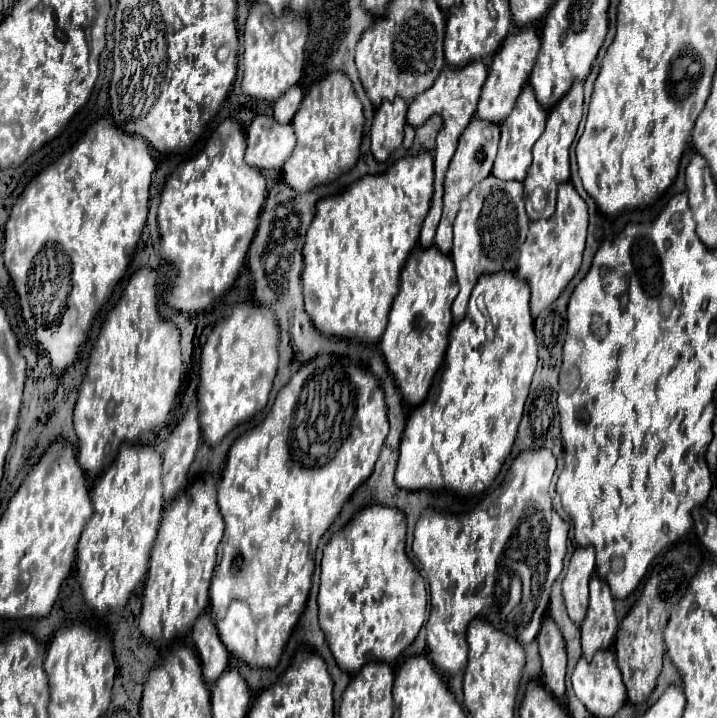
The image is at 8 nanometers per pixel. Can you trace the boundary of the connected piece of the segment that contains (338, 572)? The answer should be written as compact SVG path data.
M369 505L363 507L355 513L355 517L341 529L337 531L329 543L323 549L323 559L321 559L321 585L319 585L319 625L325 631L327 643L331 647L333 657L337 659L339 667L353 673L359 673L359 669L369 663L371 659L379 659L383 663L395 663L395 659L413 643L413 639L417 637L423 621L425 621L425 605L427 605L427 589L425 589L425 581L419 575L419 571L413 567L413 563L409 561L407 553L405 553L405 513L395 509L395 507L385 507L385 505Z

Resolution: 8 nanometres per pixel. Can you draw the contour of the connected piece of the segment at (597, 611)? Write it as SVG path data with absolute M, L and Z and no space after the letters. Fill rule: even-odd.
M593 575L589 581L589 609L581 623L583 655L591 659L597 649L611 647L615 633L617 617L613 595L609 587L603 583L603 579L599 579L599 575Z

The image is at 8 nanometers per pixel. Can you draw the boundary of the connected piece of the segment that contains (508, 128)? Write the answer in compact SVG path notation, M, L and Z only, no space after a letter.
M529 85L523 87L521 95L517 97L517 103L511 111L511 115L501 123L501 143L499 143L499 153L493 165L493 175L505 181L523 181L523 175L527 175L527 167L531 165L531 147L535 145L535 141L539 139L539 135L543 133L545 127L545 119L547 113L545 109L539 105L539 101L535 99L535 93Z

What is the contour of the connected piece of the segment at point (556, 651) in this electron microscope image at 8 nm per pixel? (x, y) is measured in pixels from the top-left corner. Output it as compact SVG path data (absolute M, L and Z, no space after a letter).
M547 615L541 623L539 635L539 653L543 661L543 681L557 699L565 695L565 665L567 665L567 651L565 639L557 623Z

